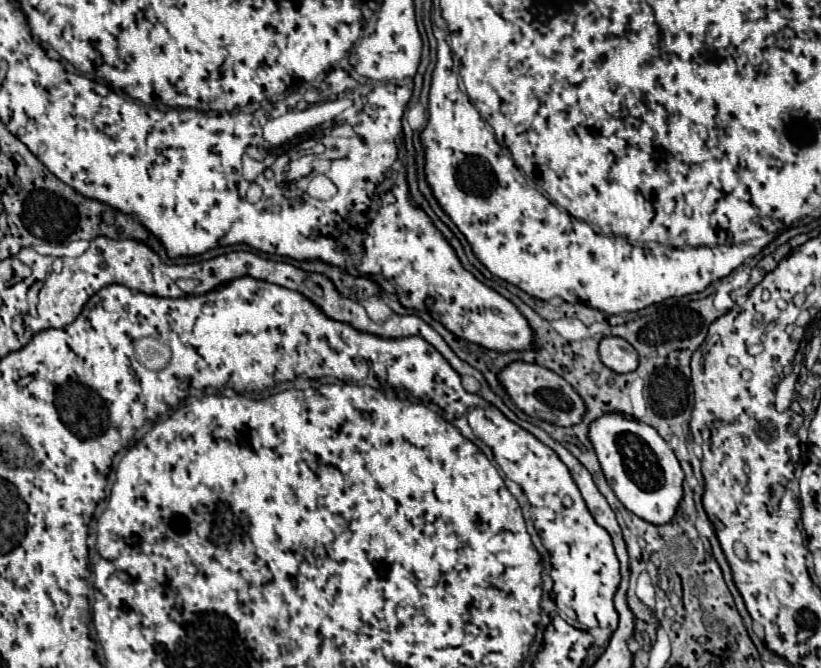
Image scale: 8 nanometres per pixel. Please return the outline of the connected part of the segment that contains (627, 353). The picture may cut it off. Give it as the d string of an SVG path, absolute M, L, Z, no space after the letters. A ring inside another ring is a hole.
M603 337L599 343L601 361L615 373L631 373L639 365L637 351L621 337Z

